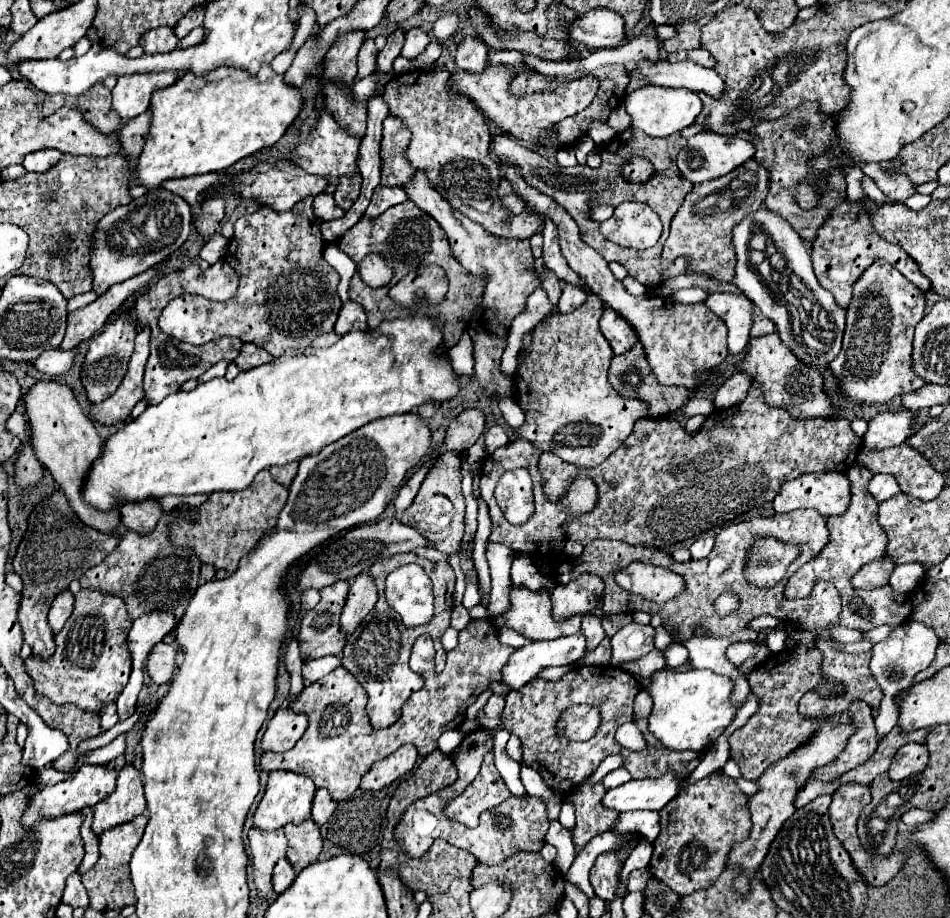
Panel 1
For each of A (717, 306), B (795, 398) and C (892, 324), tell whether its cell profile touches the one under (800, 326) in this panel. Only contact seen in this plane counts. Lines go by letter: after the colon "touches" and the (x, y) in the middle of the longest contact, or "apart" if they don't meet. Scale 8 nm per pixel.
A: touches (747, 297)
B: touches (793, 352)
C: touches (842, 337)

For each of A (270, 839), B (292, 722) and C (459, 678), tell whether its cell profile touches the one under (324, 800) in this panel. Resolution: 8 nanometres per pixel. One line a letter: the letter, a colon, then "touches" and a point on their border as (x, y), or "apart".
A: apart
B: apart
C: touches (329, 793)

